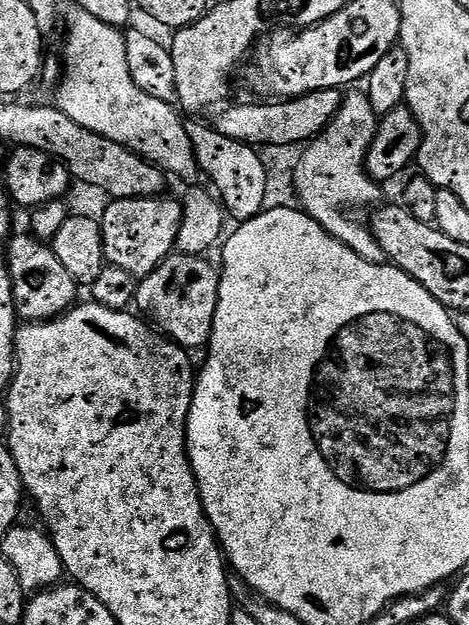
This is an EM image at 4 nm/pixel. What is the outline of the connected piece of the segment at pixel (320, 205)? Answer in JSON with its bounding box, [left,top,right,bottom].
[295,92,388,265]

